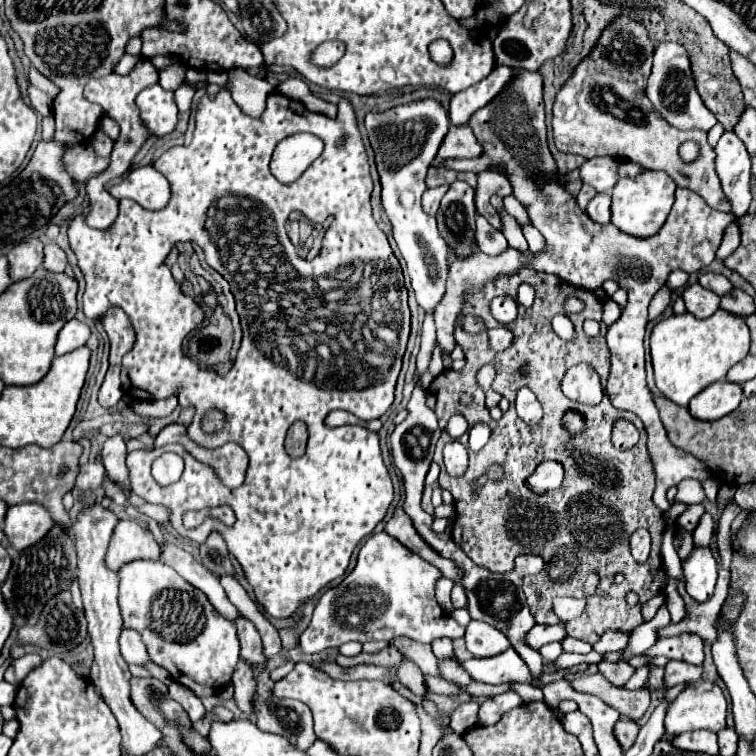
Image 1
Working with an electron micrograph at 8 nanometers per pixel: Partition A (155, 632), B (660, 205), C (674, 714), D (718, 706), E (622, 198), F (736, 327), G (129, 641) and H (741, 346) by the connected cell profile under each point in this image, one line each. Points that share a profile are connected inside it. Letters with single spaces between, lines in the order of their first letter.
A
B E
C D
F H
G

